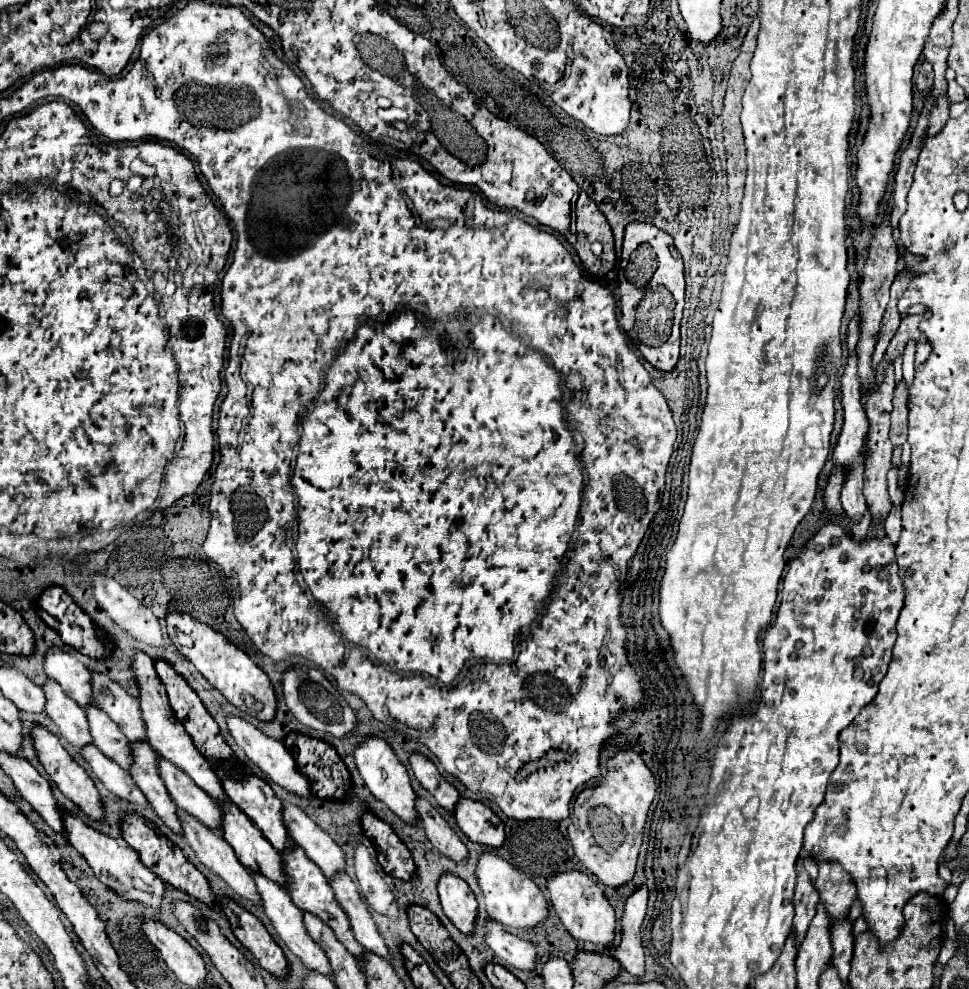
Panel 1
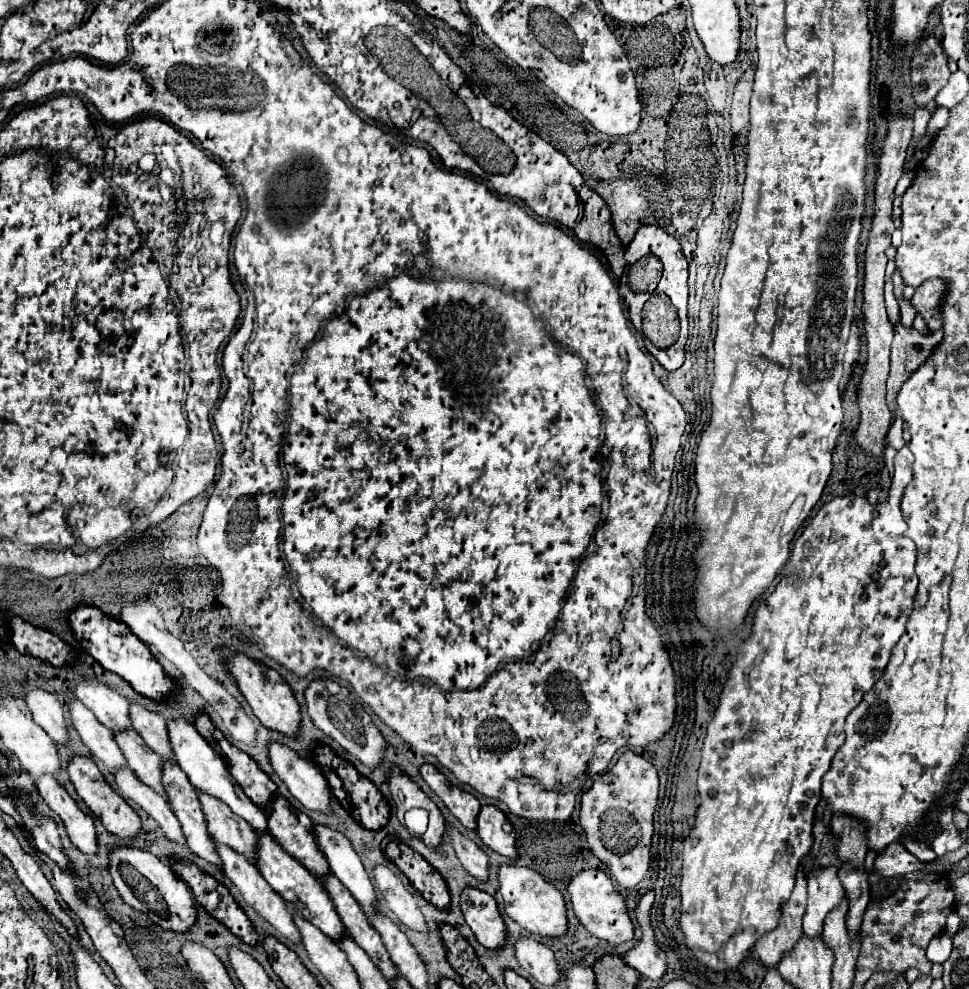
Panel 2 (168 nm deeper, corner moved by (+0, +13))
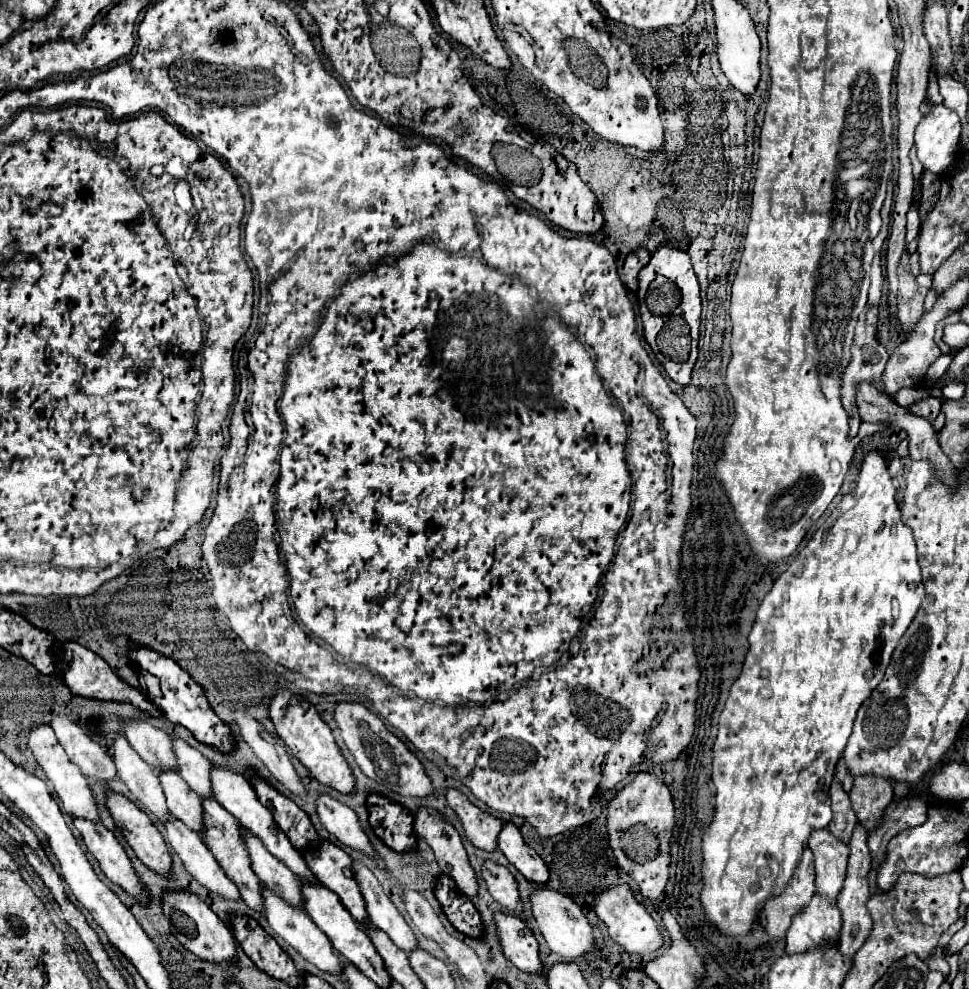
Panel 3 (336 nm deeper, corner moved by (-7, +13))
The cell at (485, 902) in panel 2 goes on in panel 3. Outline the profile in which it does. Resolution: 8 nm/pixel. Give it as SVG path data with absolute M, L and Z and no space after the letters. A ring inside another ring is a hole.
M495 911L493 913L493 921L497 927L497 939L501 943L503 955L521 971L527 973L539 973L543 963L539 959L539 945L531 933L531 929L527 929L527 925L513 915Z

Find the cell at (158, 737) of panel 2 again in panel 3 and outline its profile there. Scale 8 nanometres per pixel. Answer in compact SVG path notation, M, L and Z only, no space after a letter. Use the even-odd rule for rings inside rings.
M171 739L173 753L177 759L179 775L187 781L187 785L201 797L211 797L211 783L209 783L209 759L201 755L195 747L191 747L183 739Z

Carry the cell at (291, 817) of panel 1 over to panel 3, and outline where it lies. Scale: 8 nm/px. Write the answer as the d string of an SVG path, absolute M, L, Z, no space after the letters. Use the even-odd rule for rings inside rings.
M353 861L353 873L357 875L357 883L361 887L361 895L365 899L365 909L369 913L369 919L381 931L385 931L389 935L389 939L403 951L411 951L413 947L417 947L417 939L411 931L411 927L405 923L403 915L397 911L397 907L385 895L383 887L379 885L373 871L369 871L361 861Z

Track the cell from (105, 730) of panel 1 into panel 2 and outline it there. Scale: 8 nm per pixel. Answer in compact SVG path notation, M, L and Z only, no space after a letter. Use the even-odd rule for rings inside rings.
M134 729L116 733L116 741L118 741L122 753L126 753L128 765L134 771L134 775L138 775L138 779L142 783L146 783L148 787L152 787L156 793L160 793L166 799L166 791L162 785L164 759L160 755L156 755L154 751L150 751L150 747L146 747L142 737Z

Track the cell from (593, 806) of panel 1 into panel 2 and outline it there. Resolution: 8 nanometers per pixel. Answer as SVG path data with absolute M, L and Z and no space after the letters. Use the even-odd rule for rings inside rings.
M624 753L618 763L612 767L606 777L600 777L594 781L592 789L582 795L582 807L580 807L580 825L586 831L588 845L592 853L606 865L614 881L622 889L634 889L648 873L650 867L650 845L652 845L652 835L654 835L654 809L658 805L658 773L656 767L642 755L638 753Z

